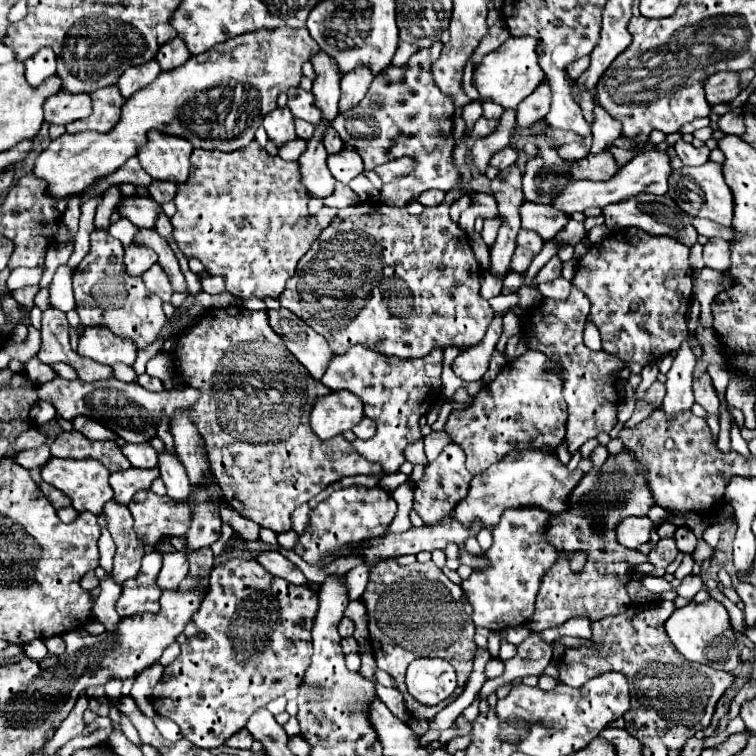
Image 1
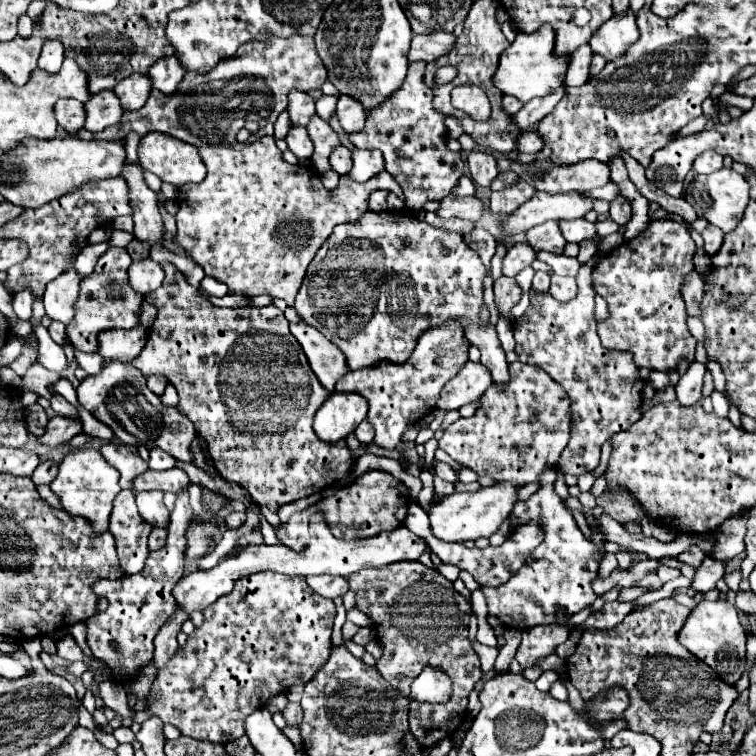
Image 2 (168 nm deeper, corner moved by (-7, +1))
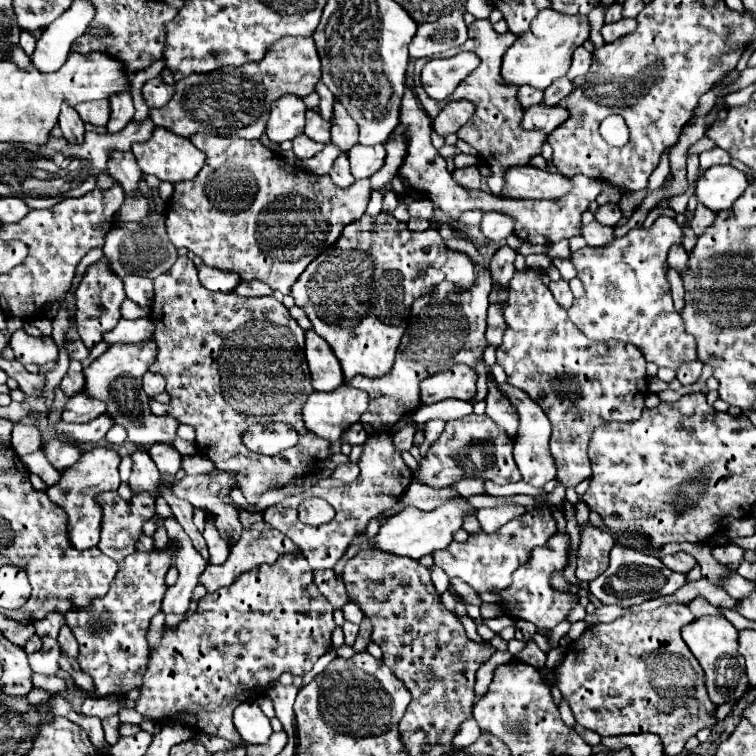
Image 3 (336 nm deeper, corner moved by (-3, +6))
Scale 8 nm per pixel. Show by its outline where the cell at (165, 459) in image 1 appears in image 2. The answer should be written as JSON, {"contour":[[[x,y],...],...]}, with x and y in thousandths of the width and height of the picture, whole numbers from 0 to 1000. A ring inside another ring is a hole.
{"contour":[[[241,647],[241,652],[233,652],[233,668],[225,681],[220,721],[212,729],[204,729],[196,734],[193,747],[185,758],[161,761],[159,766],[130,766],[122,774],[122,782],[127,787],[138,787],[146,795],[146,800],[140,808],[114,821],[114,829],[116,829],[114,848],[124,869],[135,872],[148,885],[151,898],[161,898],[161,901],[177,898],[183,885],[188,885],[193,877],[201,874],[201,864],[204,864],[201,848],[209,840],[209,832],[225,819],[225,811],[230,811],[233,806],[228,776],[243,761],[246,697],[251,694],[251,687],[257,684],[249,657],[251,657],[249,647]],[[148,848],[156,853],[153,861],[151,856],[146,856]]]}

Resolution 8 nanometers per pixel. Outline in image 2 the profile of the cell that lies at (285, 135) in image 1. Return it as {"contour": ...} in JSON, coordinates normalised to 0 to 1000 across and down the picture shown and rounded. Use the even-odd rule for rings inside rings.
{"contour":[[[386,165],[376,187],[381,189],[381,197],[384,197],[394,210],[407,210],[407,208],[413,208],[413,187],[410,187],[410,181],[407,181],[407,176],[405,176],[402,168]]]}

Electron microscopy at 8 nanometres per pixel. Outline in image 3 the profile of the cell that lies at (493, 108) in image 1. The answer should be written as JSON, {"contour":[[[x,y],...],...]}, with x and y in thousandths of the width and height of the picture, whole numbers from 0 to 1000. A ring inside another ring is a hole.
{"contour":[[[688,114],[688,138],[693,143],[704,140],[704,138],[714,138],[720,130],[720,122],[712,119],[712,116],[704,116],[704,114]]]}

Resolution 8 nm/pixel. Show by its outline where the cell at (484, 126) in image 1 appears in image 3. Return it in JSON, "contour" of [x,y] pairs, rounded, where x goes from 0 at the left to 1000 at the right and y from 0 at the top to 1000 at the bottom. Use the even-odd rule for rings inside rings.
{"contour":[[[746,101],[746,103],[738,103],[730,114],[722,116],[722,122],[720,122],[720,138],[735,140],[735,138],[743,135],[754,122],[757,122],[757,108],[754,108],[749,101]]]}

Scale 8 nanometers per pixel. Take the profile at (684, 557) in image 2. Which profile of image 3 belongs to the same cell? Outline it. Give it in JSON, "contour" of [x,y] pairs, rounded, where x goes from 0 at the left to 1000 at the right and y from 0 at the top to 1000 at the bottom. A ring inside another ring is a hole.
{"contour":[[[894,730],[894,733],[884,733],[873,738],[876,746],[881,746],[881,751],[892,754],[892,757],[913,757],[921,749],[918,735],[907,733],[907,730]]]}

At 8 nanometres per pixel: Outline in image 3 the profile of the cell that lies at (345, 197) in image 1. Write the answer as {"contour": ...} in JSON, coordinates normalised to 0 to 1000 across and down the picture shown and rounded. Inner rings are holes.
{"contour":[[[415,146],[405,148],[405,172],[402,172],[402,177],[410,185],[434,190],[437,188],[437,167],[439,164],[434,159],[429,159],[421,148],[415,148]]]}

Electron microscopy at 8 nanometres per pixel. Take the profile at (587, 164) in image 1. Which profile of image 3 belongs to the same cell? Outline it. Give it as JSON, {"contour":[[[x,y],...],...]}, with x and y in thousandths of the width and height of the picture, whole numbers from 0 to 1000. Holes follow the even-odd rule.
{"contour":[[[683,220],[669,225],[661,259],[677,265],[730,265],[749,257],[754,246],[751,233],[720,228],[706,220]]]}

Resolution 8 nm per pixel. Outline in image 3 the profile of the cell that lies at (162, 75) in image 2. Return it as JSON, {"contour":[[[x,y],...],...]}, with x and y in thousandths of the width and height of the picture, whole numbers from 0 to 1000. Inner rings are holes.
{"contour":[[[206,101],[188,114],[188,127],[190,127],[196,143],[209,143],[209,140],[220,140],[225,135],[225,127],[230,127],[230,116],[225,116],[222,111],[214,108],[212,101]]]}

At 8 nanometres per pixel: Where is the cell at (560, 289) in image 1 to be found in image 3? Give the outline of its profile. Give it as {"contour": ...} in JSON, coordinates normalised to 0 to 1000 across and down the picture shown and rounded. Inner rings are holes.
{"contour":[[[746,370],[730,373],[730,376],[728,376],[728,386],[733,389],[733,394],[735,394],[735,399],[738,399],[738,405],[741,405],[741,407],[751,410],[751,407],[757,405],[759,392],[757,392],[757,386],[754,386],[751,373],[746,373]]]}

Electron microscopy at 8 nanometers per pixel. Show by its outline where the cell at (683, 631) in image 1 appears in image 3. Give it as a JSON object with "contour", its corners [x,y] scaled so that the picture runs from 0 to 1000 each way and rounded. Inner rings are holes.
{"contour":[[[931,815],[918,820],[902,831],[902,844],[926,876],[934,894],[937,921],[947,934],[958,931],[963,923],[979,926],[989,915],[992,905],[987,899],[987,886],[981,884],[981,868],[976,865],[976,833],[958,815]]]}

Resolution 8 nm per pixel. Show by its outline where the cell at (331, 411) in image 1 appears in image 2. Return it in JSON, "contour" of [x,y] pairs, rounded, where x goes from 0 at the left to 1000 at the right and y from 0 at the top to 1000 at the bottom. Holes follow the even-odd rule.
{"contour":[[[439,520],[415,552],[415,570],[431,586],[458,581],[487,546],[487,530],[474,520]]]}

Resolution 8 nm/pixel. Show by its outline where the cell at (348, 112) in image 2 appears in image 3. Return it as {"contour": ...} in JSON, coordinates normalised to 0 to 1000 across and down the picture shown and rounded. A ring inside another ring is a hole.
{"contour":[[[442,138],[442,151],[439,151],[439,183],[437,190],[442,190],[452,204],[460,204],[460,198],[474,190],[474,167],[458,148],[452,138]]]}

